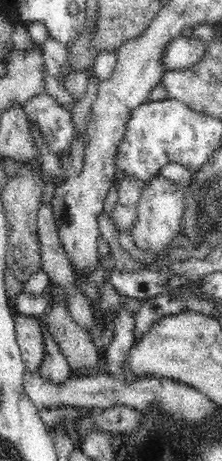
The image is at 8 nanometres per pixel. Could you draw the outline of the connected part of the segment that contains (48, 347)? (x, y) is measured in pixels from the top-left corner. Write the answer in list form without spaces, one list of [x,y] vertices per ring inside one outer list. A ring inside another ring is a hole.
[[[41,322],[43,332],[44,357],[38,373],[49,381],[61,383],[68,381],[71,370],[67,358],[61,354],[61,348],[57,345],[48,323]]]

